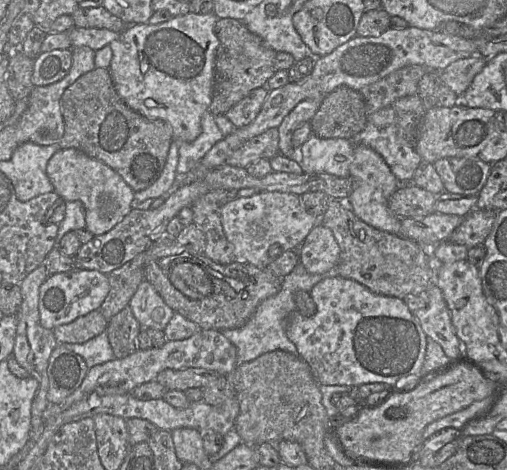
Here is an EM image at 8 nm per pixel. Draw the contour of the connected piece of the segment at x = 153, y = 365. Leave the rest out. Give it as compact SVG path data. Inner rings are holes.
M200 330L183 340L167 341L163 346L138 349L134 353L90 368L80 387L59 405L46 409L46 418L56 415L73 404L96 392L99 395L121 395L131 393L137 386L153 381L165 369L204 368L222 376L229 376L237 367L237 348L218 330Z

